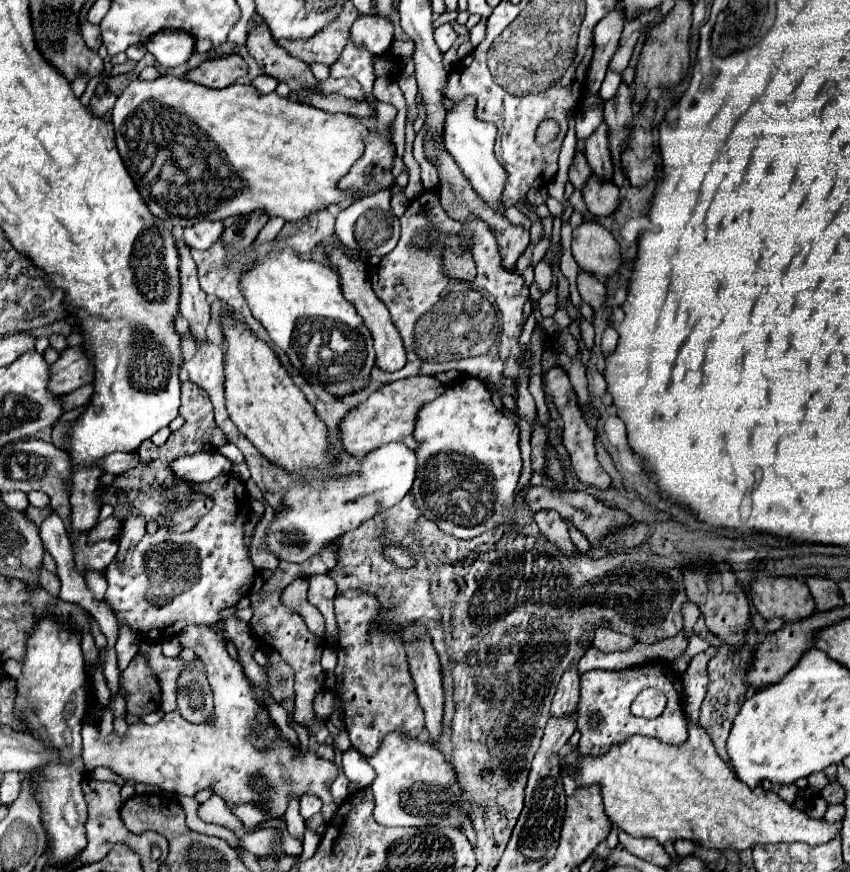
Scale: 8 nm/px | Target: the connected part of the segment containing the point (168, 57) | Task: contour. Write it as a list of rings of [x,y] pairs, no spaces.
[[[162,30],[146,42],[146,50],[164,68],[176,68],[188,62],[194,52],[194,38],[182,30]]]

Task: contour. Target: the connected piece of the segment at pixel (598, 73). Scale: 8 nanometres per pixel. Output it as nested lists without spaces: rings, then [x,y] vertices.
[[[620,10],[608,12],[608,16],[602,18],[594,28],[594,58],[586,76],[590,94],[598,94],[600,90],[600,84],[608,72],[608,64],[618,48],[622,28],[624,28],[624,14]]]

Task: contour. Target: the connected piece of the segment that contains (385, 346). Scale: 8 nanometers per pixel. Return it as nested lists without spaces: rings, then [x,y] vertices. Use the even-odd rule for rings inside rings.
[[[328,246],[326,252],[328,252],[330,260],[332,260],[332,266],[336,266],[336,270],[338,270],[338,276],[340,276],[340,282],[342,282],[342,292],[344,292],[344,296],[358,308],[358,314],[364,318],[364,324],[366,324],[368,330],[372,332],[378,368],[382,368],[382,370],[386,370],[386,372],[396,372],[396,370],[404,368],[404,364],[406,364],[406,350],[404,350],[402,338],[398,336],[398,330],[396,330],[394,324],[392,324],[392,318],[390,318],[388,308],[386,308],[384,302],[378,300],[376,294],[372,292],[366,264],[364,264],[362,260],[354,260],[354,258],[344,256],[336,246]]]

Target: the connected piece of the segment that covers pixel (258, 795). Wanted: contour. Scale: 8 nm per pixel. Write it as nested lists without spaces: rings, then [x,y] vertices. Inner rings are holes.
[[[186,626],[178,634],[178,640],[182,646],[192,648],[206,664],[208,682],[214,694],[210,722],[192,724],[178,712],[170,712],[164,714],[156,726],[134,724],[128,728],[126,736],[112,732],[106,738],[102,738],[94,726],[86,724],[82,728],[84,770],[90,772],[98,766],[106,766],[126,780],[158,786],[168,794],[194,796],[196,792],[210,788],[230,810],[242,804],[254,804],[276,820],[284,818],[290,796],[300,800],[304,794],[314,794],[324,802],[322,814],[330,820],[338,808],[330,796],[330,784],[340,772],[338,764],[312,750],[302,750],[302,746],[290,744],[282,732],[278,732],[268,746],[258,748],[254,740],[266,738],[266,730],[258,722],[262,706],[254,700],[254,686],[242,666],[226,652],[222,634],[208,626]]]

